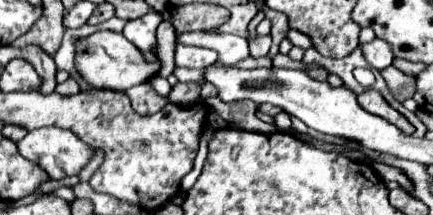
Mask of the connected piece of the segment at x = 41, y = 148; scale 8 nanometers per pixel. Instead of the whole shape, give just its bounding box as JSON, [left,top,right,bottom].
[17,127,93,179]

